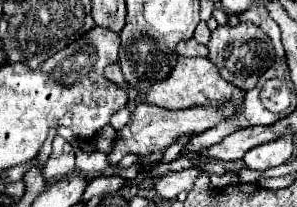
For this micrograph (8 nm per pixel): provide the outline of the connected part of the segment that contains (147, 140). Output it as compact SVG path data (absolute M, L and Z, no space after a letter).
M139 103L129 119L129 123L123 127L123 131L119 131L113 139L113 149L107 155L107 161L111 165L117 165L127 153L135 153L139 157L147 157L155 151L161 151L165 147L169 147L173 141L177 141L181 135L185 133L203 133L209 127L219 125L221 121L227 121L231 117L231 111L235 111L235 107L227 105L227 107L213 107L213 109L203 109L203 107L193 107L193 109L183 109L183 111L169 111L169 109L161 109L149 103Z

